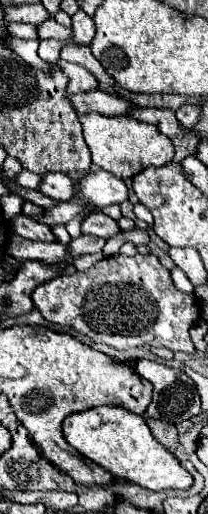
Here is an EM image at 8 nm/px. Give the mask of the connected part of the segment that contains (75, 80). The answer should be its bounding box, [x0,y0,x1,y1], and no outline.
[60,60,98,94]

